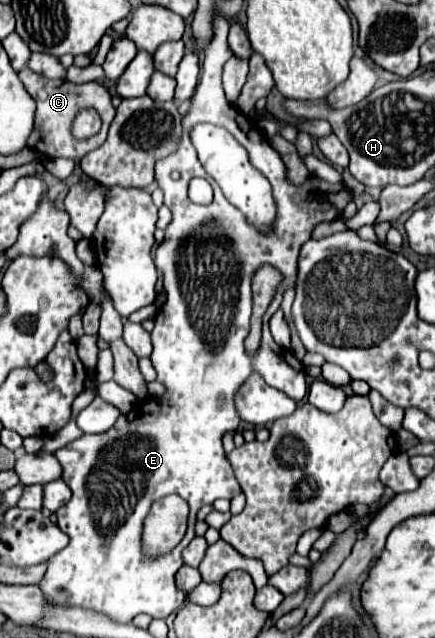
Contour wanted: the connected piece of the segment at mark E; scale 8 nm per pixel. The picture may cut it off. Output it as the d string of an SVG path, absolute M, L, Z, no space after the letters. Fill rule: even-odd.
M213 18L217 22L217 30L213 30L213 38L209 40L209 46L205 46L205 60L201 68L201 82L191 98L191 112L183 118L183 140L175 154L159 160L155 164L155 180L159 188L165 192L165 204L173 212L173 220L169 228L165 230L165 240L159 244L155 252L155 266L163 274L163 288L167 294L167 300L161 308L163 322L157 322L159 326L153 328L151 340L153 340L153 354L151 362L157 370L157 380L167 386L167 392L157 398L155 402L135 402L129 414L123 414L117 424L103 432L103 434L85 434L83 438L77 438L69 442L67 446L55 450L55 456L61 462L63 468L63 480L71 488L73 496L71 500L59 508L57 520L59 528L69 536L69 544L57 552L57 556L49 558L47 572L43 580L39 582L41 592L45 594L49 604L57 606L79 606L87 610L97 610L101 614L107 614L115 622L131 622L137 614L149 614L153 618L167 618L169 614L177 612L185 604L185 592L181 592L175 586L175 572L183 566L181 550L195 538L195 514L203 504L213 504L217 498L231 500L241 492L233 468L229 466L229 460L225 456L221 436L227 430L237 430L239 426L239 414L233 404L233 396L239 390L239 386L251 376L251 372L259 372L265 382L281 392L285 392L289 398L299 402L307 394L305 386L305 366L297 362L291 350L275 344L275 340L269 334L269 318L279 310L279 304L283 300L283 292L287 288L295 288L297 282L297 254L299 246L307 242L312 236L313 228L321 222L333 222L337 220L345 206L353 202L353 192L339 184L329 184L321 178L309 175L301 186L295 186L287 178L287 168L281 160L281 156L269 146L267 138L259 132L259 128L245 118L233 104L227 102L221 74L225 62L231 58L229 44L227 44L227 32L229 22L225 18ZM195 124L215 124L223 126L233 134L233 138L247 150L249 162L271 182L273 196L277 202L277 222L275 232L271 236L259 234L255 228L251 228L245 222L245 216L227 202L221 188L207 178L207 172L203 170L197 152L189 138L189 128ZM195 176L203 176L211 182L215 190L215 200L209 206L193 204L187 198L189 182ZM261 264L273 264L275 268L281 268L281 274L285 280L277 287L273 302L263 318L263 342L259 348L259 354L255 358L249 358L245 354L245 338L249 334L249 318L251 318L251 276ZM167 494L179 494L189 504L189 520L187 520L187 534L181 540L181 544L167 556L149 560L141 554L141 526L143 518L147 516L151 504Z

